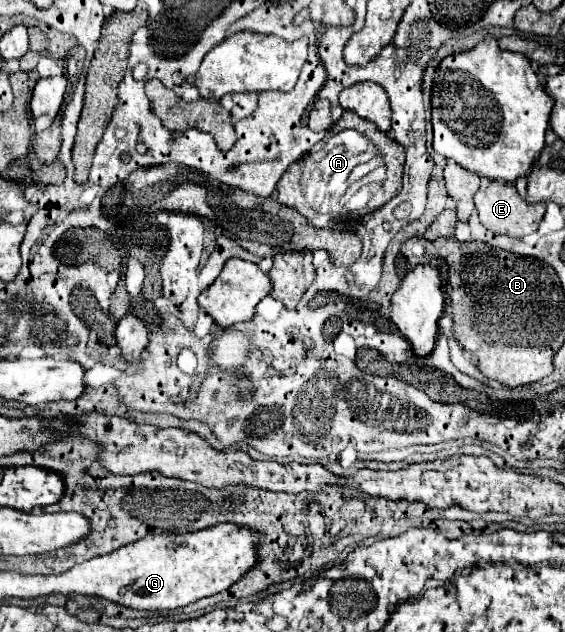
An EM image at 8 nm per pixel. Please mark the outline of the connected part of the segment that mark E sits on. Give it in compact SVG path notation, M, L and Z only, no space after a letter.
M490 181L484 189L480 189L474 197L474 203L480 213L480 221L486 229L490 229L496 235L508 235L512 239L522 239L522 237L530 235L532 231L536 231L544 217L544 211L546 211L544 203L528 205L512 185L504 185L504 183L496 183L496 181Z

